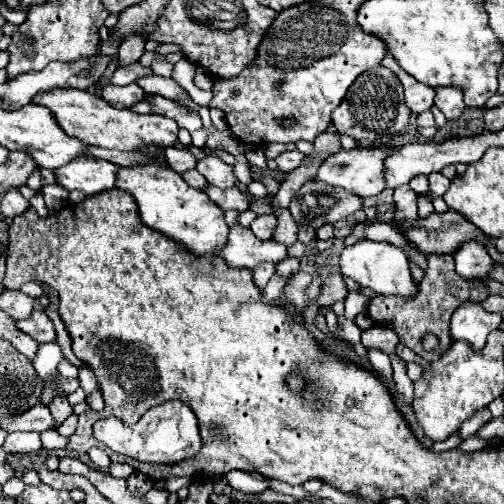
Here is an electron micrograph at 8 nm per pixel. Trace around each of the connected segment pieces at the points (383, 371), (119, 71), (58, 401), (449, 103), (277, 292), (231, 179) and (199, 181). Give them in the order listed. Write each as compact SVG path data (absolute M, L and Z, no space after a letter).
M367 349L367 357L369 357L369 363L373 367L373 371L385 381L385 383L393 383L393 369L391 369L391 363L389 363L389 355L385 355L383 351L379 349Z
M131 63L131 65L125 65L125 67L117 67L115 73L107 79L107 83L127 85L127 83L133 83L135 79L139 79L139 77L145 77L145 75L151 75L151 67L145 67L141 63Z
M55 397L55 399L51 401L49 409L51 409L51 415L53 415L53 419L55 419L53 429L57 429L59 425L63 425L63 421L73 413L73 407L67 403L67 397Z
M445 85L445 87L437 87L435 91L437 91L435 105L445 113L447 119L457 119L461 115L461 111L465 109L461 87Z
M273 275L273 277L269 279L269 283L265 285L265 289L263 289L265 299L279 299L279 297L281 297L281 291L285 289L285 283L287 283L287 281L289 281L287 277Z
M203 157L201 161L197 161L195 169L215 187L219 189L229 189L237 183L237 177L233 175L233 167L225 165L221 159L217 157Z
M195 169L183 173L183 179L185 179L191 187L195 187L195 189L199 189L199 191L205 191L205 189L207 189L207 181L205 181Z

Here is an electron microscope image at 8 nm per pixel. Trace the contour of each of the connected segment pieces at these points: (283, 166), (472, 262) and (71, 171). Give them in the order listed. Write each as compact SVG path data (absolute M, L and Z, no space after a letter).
M287 151L287 153L281 153L275 161L277 161L277 165L279 165L281 171L289 173L289 171L293 171L293 169L297 169L297 167L301 165L303 157L305 157L305 155L299 153L299 151Z
M465 241L455 253L455 271L463 277L489 277L493 259L479 241Z
M81 157L73 159L73 163L67 163L65 167L55 169L55 177L57 185L67 191L79 189L85 195L97 195L115 187L117 169L119 167L109 161Z

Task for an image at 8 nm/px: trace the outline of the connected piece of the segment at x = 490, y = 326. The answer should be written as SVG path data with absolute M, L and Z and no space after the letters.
M463 303L451 317L453 339L467 339L473 349L483 349L487 335L501 325L501 315L489 313L481 303Z

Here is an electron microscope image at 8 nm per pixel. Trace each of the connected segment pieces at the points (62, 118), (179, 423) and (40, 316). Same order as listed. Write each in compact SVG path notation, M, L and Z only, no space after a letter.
M53 89L43 91L33 97L35 105L43 105L51 111L59 127L69 135L79 139L85 145L119 149L119 151L139 151L149 145L169 147L177 141L177 123L163 115L139 115L131 109L117 109L103 99L95 97L91 91L81 89Z
M165 401L149 409L139 423L125 425L114 416L101 417L93 425L93 435L97 441L105 443L109 449L141 462L174 464L195 457L201 449L201 437L195 413L181 401Z
M33 311L33 315L29 319L21 319L15 323L17 323L19 331L31 335L39 343L55 341L55 329L53 329L53 323L45 311Z

